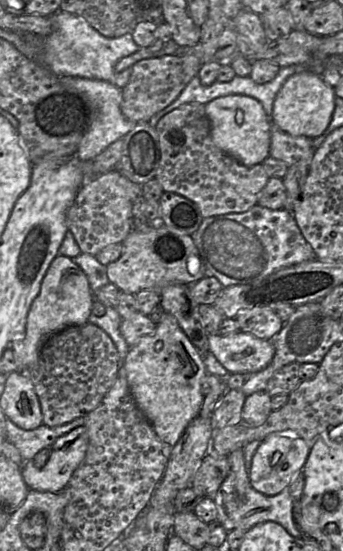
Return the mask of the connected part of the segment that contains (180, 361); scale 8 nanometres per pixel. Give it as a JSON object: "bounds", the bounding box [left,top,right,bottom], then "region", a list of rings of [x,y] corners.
{"bounds":[125,313,207,445],"region":[[[163,313],[155,332],[141,337],[125,359],[128,386],[133,399],[159,439],[175,445],[189,423],[199,415],[204,400],[201,381],[207,374],[202,354],[191,343],[174,316]]]}

